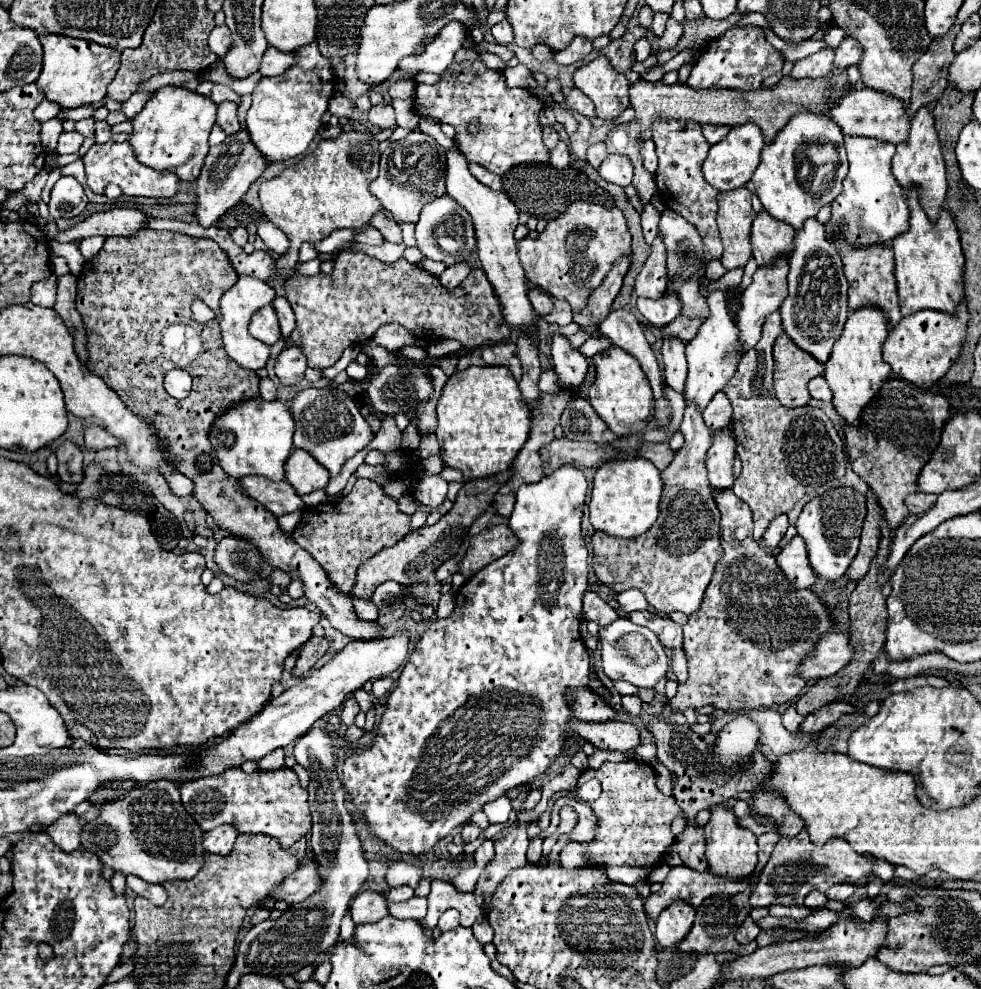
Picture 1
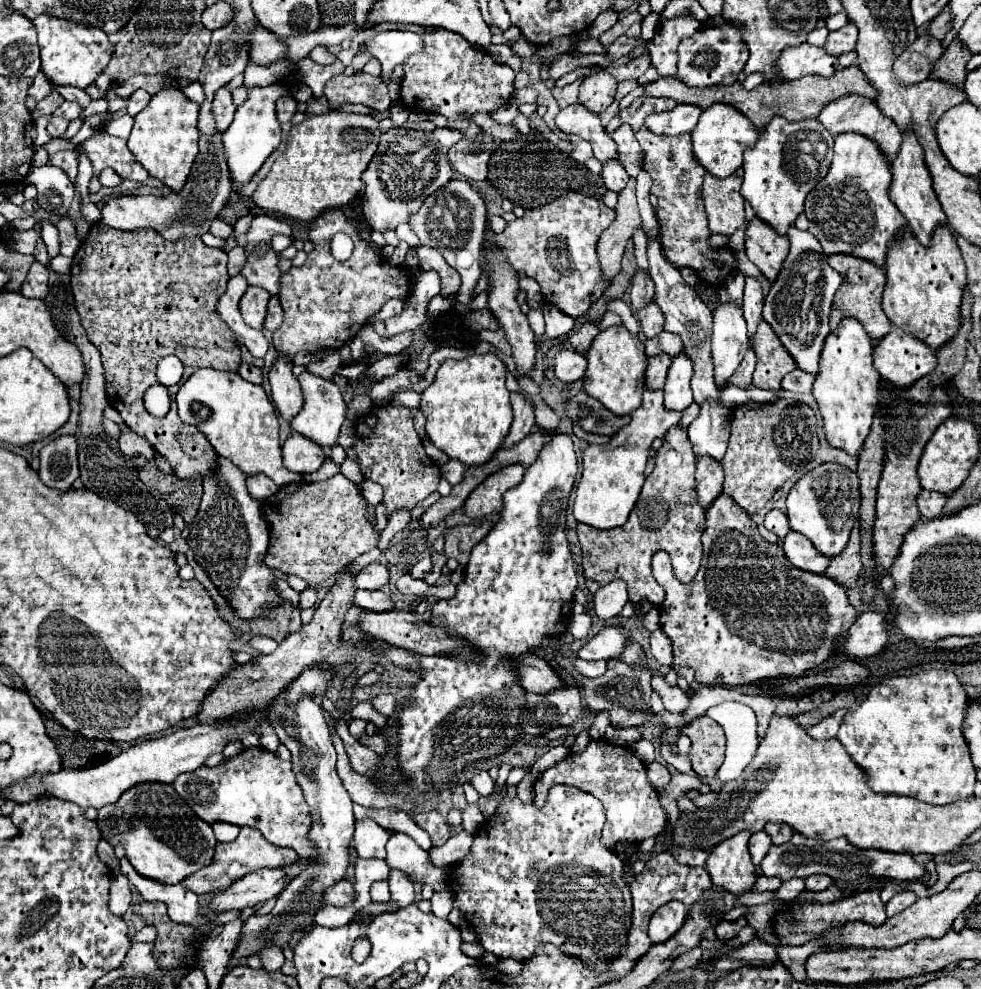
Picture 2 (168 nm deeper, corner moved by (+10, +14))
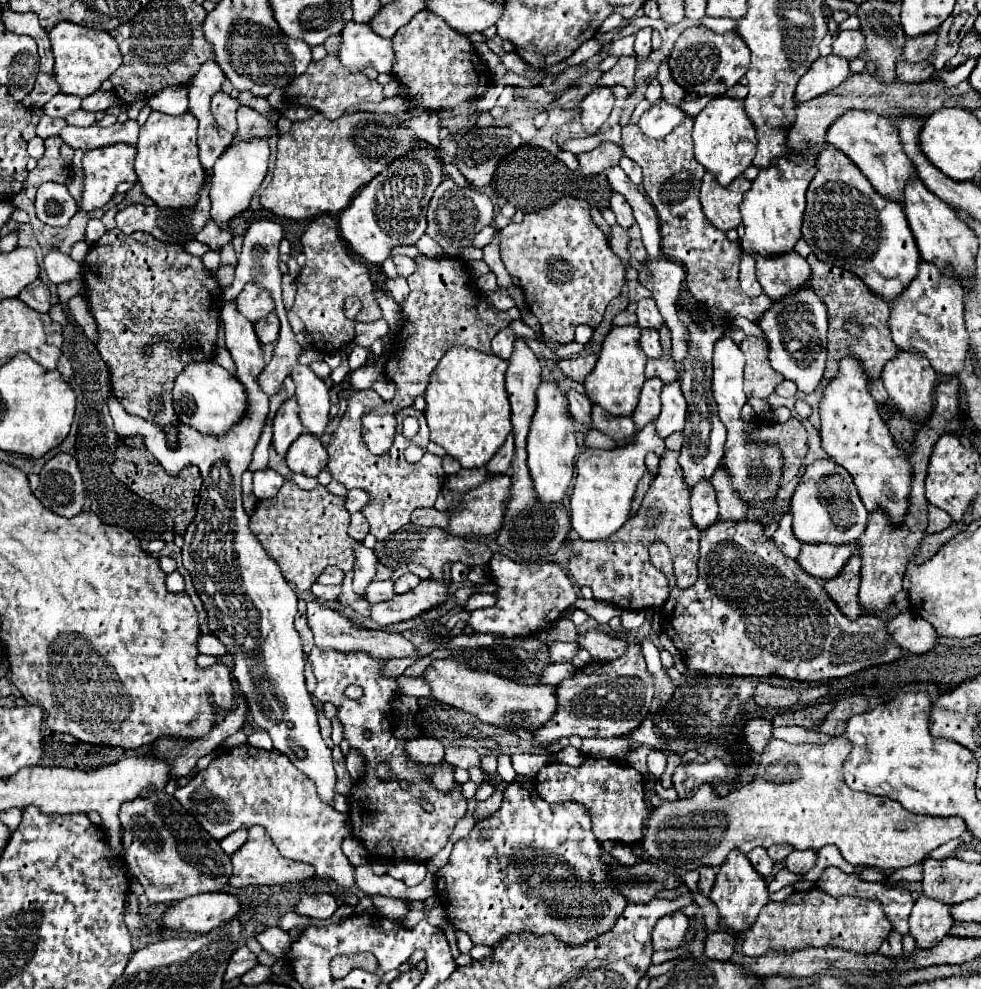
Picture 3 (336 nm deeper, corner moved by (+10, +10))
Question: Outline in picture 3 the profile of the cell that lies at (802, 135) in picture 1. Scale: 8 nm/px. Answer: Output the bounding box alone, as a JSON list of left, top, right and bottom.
[740,152,816,258]

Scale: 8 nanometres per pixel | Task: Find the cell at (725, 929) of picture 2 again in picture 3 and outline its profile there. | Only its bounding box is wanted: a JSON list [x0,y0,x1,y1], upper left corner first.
[704,932,736,960]

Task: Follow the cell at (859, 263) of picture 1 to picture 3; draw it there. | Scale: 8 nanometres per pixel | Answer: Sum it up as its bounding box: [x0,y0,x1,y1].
[808,254,898,382]

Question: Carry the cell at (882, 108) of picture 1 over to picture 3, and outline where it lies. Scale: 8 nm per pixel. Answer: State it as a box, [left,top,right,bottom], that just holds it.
[828,110,916,204]

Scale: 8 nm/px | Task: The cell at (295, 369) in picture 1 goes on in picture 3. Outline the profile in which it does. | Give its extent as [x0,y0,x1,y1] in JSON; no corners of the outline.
[272,398,302,456]

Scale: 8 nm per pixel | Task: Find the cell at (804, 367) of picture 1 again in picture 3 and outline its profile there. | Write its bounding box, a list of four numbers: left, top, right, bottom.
[738,336,784,400]

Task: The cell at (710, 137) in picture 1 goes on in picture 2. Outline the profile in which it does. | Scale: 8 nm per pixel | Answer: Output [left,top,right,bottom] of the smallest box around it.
[646,104,702,134]

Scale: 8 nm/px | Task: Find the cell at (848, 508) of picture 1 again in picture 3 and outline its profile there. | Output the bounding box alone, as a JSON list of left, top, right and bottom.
[790,458,868,544]

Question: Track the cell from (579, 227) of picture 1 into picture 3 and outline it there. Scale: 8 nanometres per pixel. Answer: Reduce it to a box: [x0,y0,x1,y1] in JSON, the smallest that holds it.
[500,196,626,348]

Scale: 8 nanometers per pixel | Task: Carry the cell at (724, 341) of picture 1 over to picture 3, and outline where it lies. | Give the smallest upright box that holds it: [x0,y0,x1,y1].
[656,382,686,438]

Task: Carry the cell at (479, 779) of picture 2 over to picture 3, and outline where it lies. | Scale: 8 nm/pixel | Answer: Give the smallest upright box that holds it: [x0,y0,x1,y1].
[444,744,480,770]

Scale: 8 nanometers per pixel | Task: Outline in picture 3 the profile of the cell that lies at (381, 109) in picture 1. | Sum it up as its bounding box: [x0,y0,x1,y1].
[284,56,382,120]

